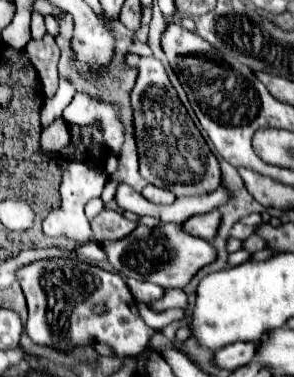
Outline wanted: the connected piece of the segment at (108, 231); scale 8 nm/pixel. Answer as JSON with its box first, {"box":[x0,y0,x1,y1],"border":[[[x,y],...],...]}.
{"box":[91,209,137,243],"border":[[[103,209],[93,221],[91,229],[95,233],[95,241],[101,243],[105,239],[123,239],[137,227],[135,221],[127,221],[119,211]]]}

